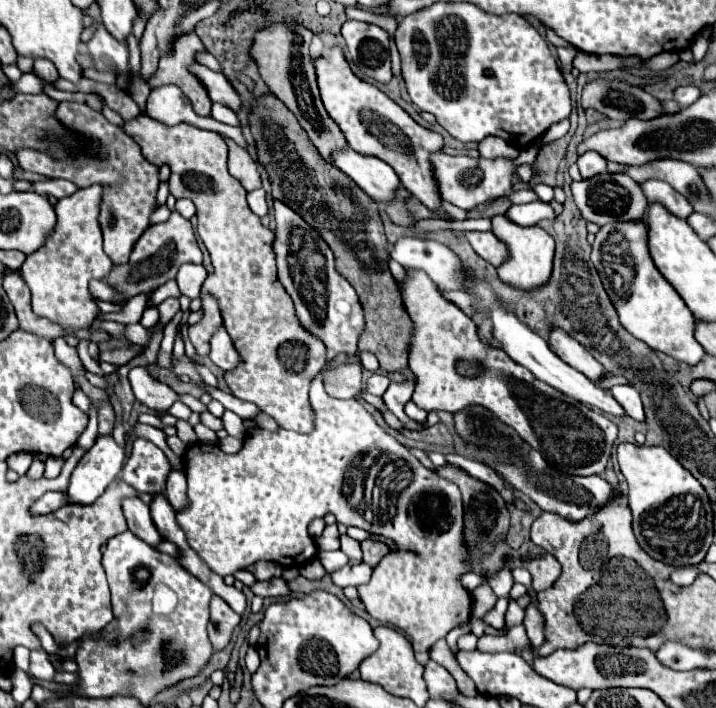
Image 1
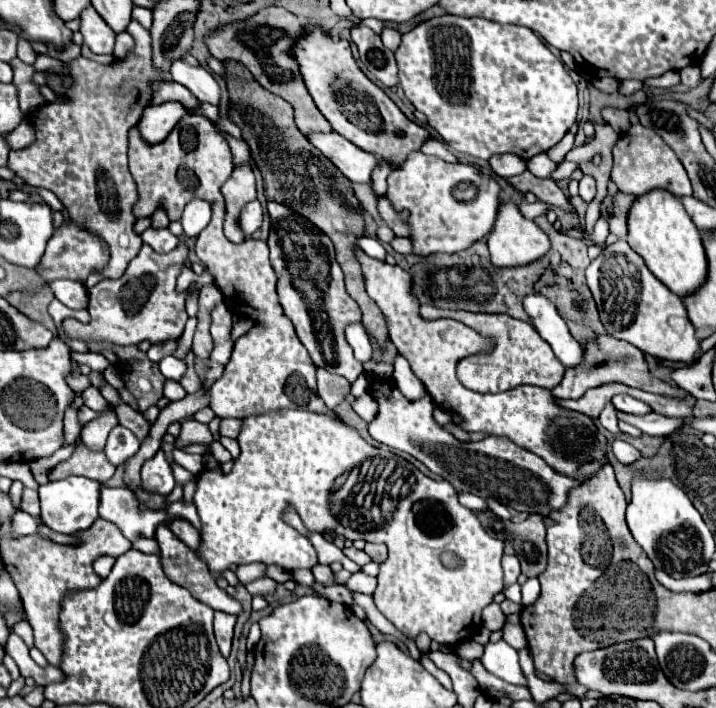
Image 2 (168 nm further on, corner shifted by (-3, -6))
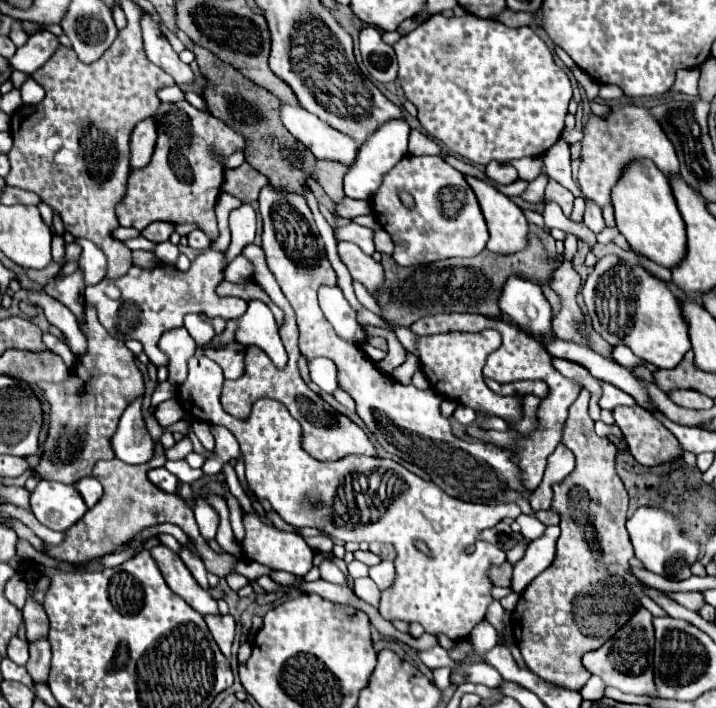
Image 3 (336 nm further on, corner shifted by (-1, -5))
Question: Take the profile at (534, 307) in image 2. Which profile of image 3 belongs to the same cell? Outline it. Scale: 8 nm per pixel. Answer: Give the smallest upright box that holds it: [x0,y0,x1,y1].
[498,276,552,336]

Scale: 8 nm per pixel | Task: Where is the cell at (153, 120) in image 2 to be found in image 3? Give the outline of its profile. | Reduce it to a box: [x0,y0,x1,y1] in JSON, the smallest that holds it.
[130,118,156,168]

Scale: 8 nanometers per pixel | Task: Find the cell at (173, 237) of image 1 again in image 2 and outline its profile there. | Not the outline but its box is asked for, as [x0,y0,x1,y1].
[62,239,188,345]

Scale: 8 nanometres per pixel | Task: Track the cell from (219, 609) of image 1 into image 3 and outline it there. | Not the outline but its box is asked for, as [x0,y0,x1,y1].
[204,614,236,656]

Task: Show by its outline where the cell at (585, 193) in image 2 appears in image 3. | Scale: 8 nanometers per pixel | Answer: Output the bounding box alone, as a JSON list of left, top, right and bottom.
[584,200,606,234]

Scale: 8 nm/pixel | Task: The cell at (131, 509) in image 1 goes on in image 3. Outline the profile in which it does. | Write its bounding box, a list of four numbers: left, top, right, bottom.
[74,478,102,508]

